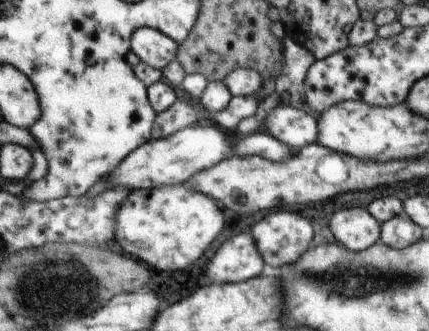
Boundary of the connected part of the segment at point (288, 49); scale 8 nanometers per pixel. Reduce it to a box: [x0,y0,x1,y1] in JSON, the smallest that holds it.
[276,37,317,109]

